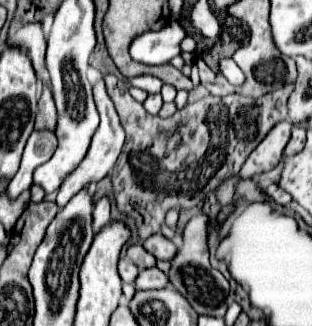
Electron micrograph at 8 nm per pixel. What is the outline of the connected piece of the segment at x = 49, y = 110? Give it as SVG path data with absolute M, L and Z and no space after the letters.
M44 84L42 98L40 98L38 106L40 106L40 112L38 112L38 116L36 116L36 128L54 130L54 126L56 126L56 106L54 106L52 92L50 92L50 88L48 88L46 84Z

